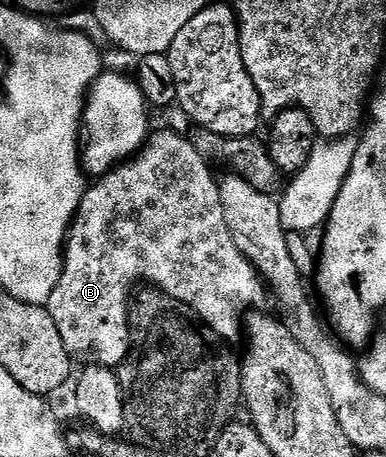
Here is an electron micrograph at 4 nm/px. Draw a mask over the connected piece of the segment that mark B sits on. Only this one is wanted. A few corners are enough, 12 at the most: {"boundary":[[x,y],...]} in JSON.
{"boundary":[[151,131],[91,183],[48,311],[71,357],[130,355],[138,280],[234,340],[268,285],[219,181]]}

